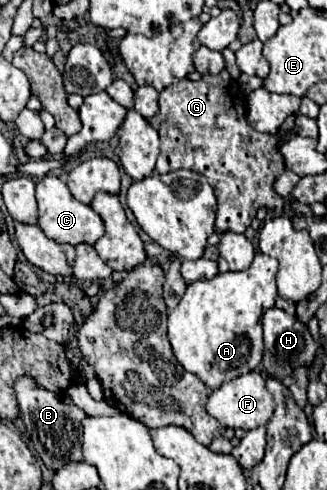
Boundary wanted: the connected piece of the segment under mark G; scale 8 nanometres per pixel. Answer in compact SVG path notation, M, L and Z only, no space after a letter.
M225 69L217 75L201 77L199 81L181 79L175 85L165 87L159 93L159 113L149 123L157 129L159 139L161 139L161 155L159 155L157 167L155 167L157 173L191 169L195 173L205 175L209 185L215 189L215 193L217 193L217 221L215 221L217 233L225 233L225 231L243 233L251 225L259 207L275 209L275 207L283 205L283 197L273 191L273 183L285 171L285 161L279 153L279 147L287 139L295 137L295 131L293 129L287 131L281 141L277 141L275 135L255 131L247 123L245 95Z

